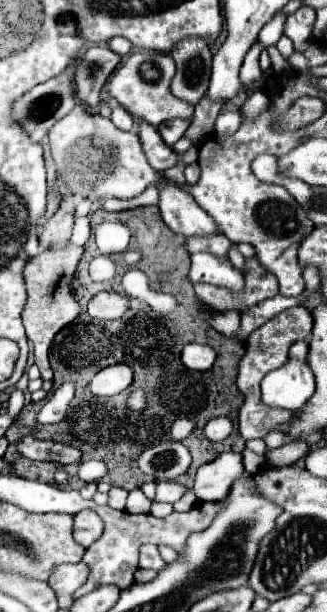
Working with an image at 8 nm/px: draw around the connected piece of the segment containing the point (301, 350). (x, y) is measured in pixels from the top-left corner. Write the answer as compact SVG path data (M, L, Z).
M304 338L300 342L294 342L290 346L290 356L298 358L298 360L306 360L306 356L308 356L308 338Z

